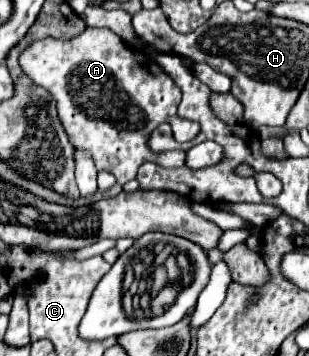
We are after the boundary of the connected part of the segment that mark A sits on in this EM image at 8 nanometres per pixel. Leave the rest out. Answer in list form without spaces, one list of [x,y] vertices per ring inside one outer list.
[[[87,28],[79,36],[71,40],[59,38],[43,38],[27,46],[19,56],[19,66],[27,78],[31,78],[37,86],[43,86],[51,92],[57,102],[57,116],[63,124],[63,130],[69,136],[69,142],[77,150],[85,150],[91,154],[99,172],[107,170],[117,178],[117,184],[125,184],[135,178],[137,168],[143,162],[155,162],[165,168],[177,168],[185,164],[183,150],[167,150],[167,152],[153,152],[149,148],[151,132],[167,122],[181,102],[179,86],[161,70],[161,66],[143,50],[129,48],[123,38],[119,38],[109,28]]]

